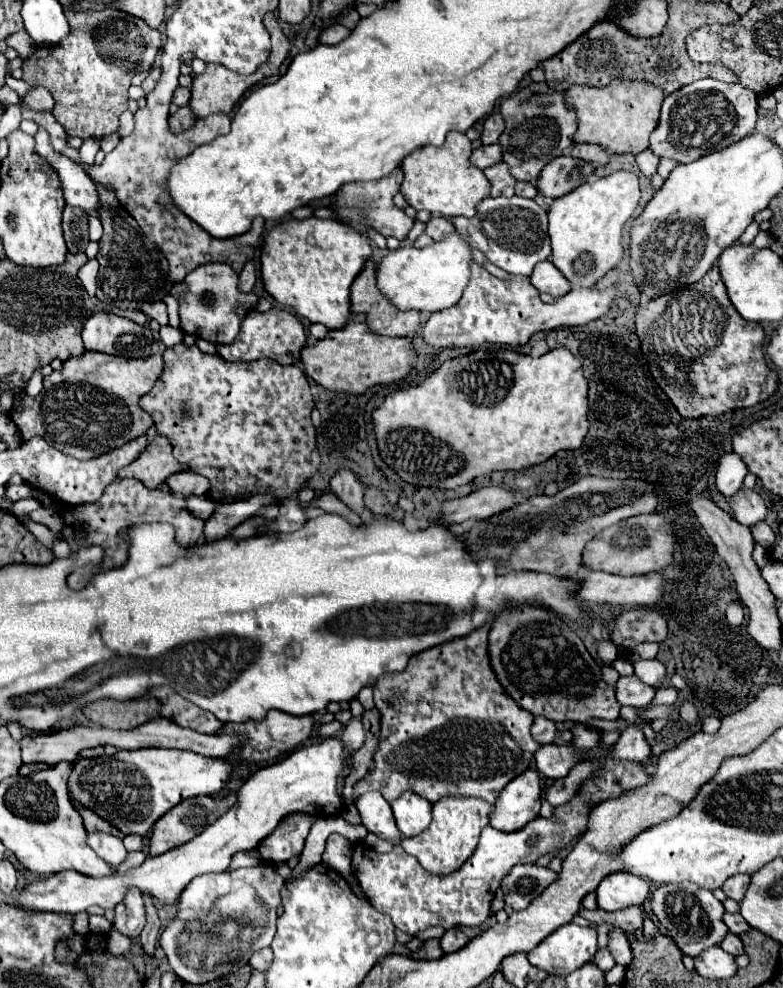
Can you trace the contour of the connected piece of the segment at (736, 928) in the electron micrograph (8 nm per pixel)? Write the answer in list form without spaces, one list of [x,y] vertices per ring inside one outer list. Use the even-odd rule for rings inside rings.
[[[724,913],[724,923],[726,923],[728,931],[732,931],[736,935],[740,935],[740,933],[750,929],[750,925],[744,921],[744,917],[740,913]]]

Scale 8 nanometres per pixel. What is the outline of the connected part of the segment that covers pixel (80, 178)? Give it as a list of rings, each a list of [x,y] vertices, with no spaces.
[[[38,127],[38,133],[34,139],[36,139],[36,153],[44,157],[60,177],[60,187],[62,187],[66,205],[82,207],[84,211],[96,209],[98,191],[94,181],[88,177],[88,173],[72,159],[68,159],[66,155],[60,155],[54,147],[50,147],[50,133],[44,127]]]

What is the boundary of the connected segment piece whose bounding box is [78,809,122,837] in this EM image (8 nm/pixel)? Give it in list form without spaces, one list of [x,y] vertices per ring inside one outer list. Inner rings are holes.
[[[78,809],[78,811],[82,815],[82,819],[84,819],[86,831],[106,831],[106,833],[114,833],[114,835],[122,837],[122,833],[116,827],[112,827],[108,821],[104,821],[98,815],[94,815],[90,809]]]

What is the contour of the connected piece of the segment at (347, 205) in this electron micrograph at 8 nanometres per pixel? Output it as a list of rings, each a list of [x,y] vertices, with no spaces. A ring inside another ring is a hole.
[[[390,173],[388,177],[382,177],[378,181],[352,181],[340,187],[340,191],[336,191],[336,203],[332,205],[332,209],[342,217],[342,221],[346,221],[352,229],[360,231],[360,225],[370,225],[376,231],[380,231],[384,237],[396,237],[400,241],[406,239],[408,231],[414,225],[414,219],[408,217],[402,209],[398,209],[392,203],[392,197],[398,193],[400,189],[400,175]]]

